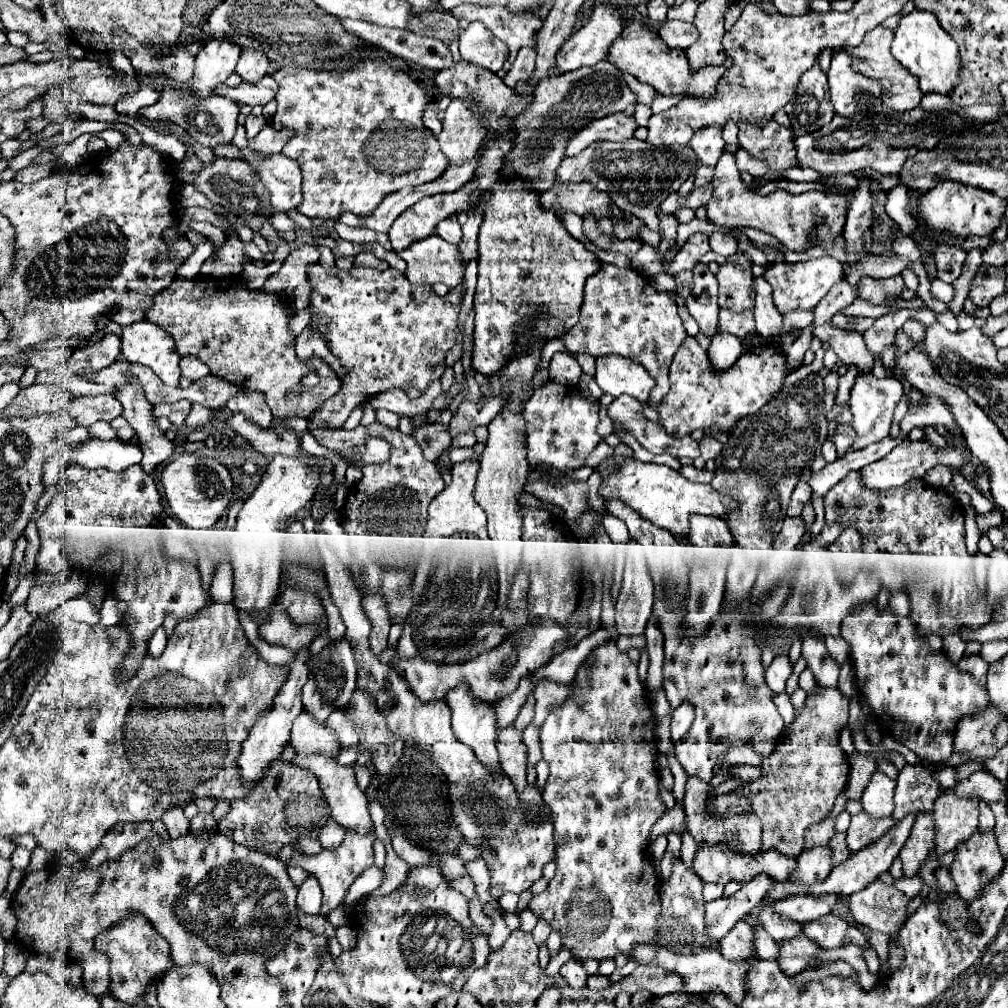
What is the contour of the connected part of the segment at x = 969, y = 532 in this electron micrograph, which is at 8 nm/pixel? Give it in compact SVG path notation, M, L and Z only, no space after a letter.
M967 508L967 510L965 510L965 531L967 552L969 552L969 554L975 554L980 539L980 532L977 526L975 526L975 510L973 510L973 508Z

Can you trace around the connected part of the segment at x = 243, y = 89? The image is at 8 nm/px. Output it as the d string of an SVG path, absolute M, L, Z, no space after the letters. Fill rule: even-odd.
M265 76L257 84L247 84L241 82L237 88L229 88L227 84L221 84L215 94L227 96L239 104L249 104L249 106L265 106L269 100L275 98L277 94L277 82L271 76Z

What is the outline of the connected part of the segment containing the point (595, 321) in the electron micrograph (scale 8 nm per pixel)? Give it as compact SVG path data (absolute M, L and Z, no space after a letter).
M603 264L601 272L589 276L585 282L581 320L577 328L567 332L561 340L577 354L589 354L593 358L617 354L641 364L657 382L649 400L651 406L657 406L669 392L669 366L685 338L687 332L669 292L657 292L649 280L635 270L621 270Z

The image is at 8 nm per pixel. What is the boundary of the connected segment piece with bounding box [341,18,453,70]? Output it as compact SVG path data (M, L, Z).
M343 18L341 24L347 32L367 40L369 44L383 48L403 60L409 60L413 64L419 64L429 70L441 70L453 66L451 50L447 44L443 44L437 38L425 38L417 36L409 30L393 30L393 28L381 28L363 20L351 20Z

